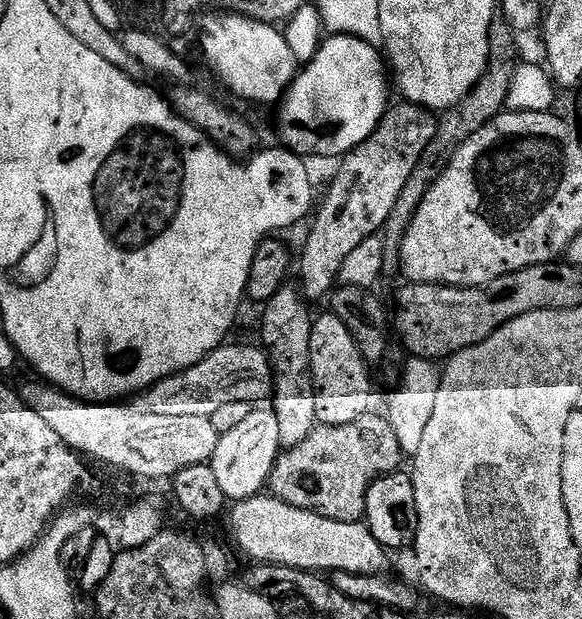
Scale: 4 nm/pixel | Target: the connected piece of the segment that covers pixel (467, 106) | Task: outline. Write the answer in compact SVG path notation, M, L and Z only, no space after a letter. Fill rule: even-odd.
M502 16L495 17L490 29L490 59L486 65L486 71L468 92L468 96L464 96L464 100L457 102L455 106L450 107L438 118L436 136L432 136L432 144L428 144L428 148L424 148L424 156L420 156L420 164L416 164L408 184L404 184L404 192L400 192L400 200L396 200L396 208L392 208L392 216L388 216L384 227L385 269L387 271L399 269L402 242L412 220L416 216L424 196L428 196L432 184L436 184L436 180L448 168L452 156L456 156L460 144L464 144L464 140L476 136L476 132L480 132L480 128L484 128L484 124L488 124L497 114L501 114L507 109L508 88L512 88L514 68L520 62L516 39L518 38L514 29L505 19Z

